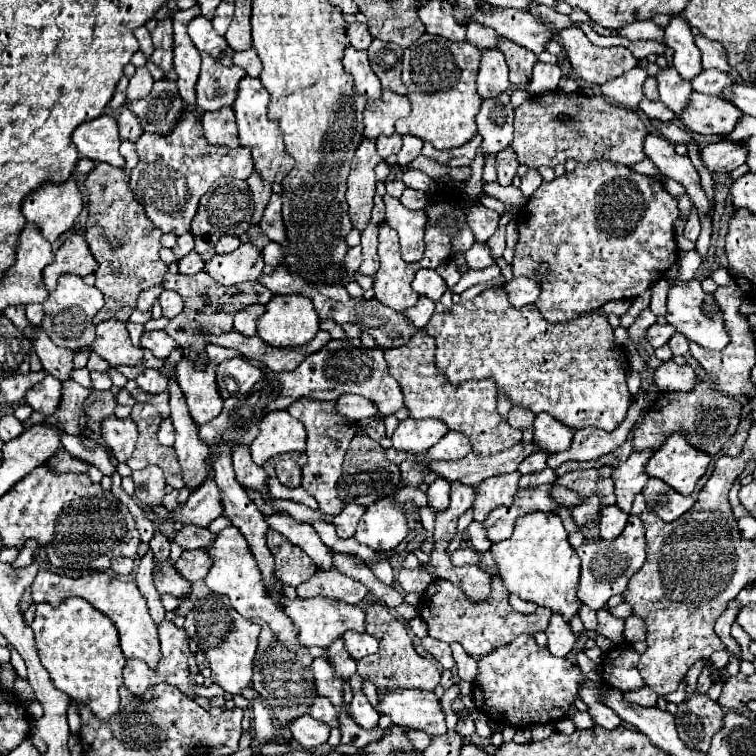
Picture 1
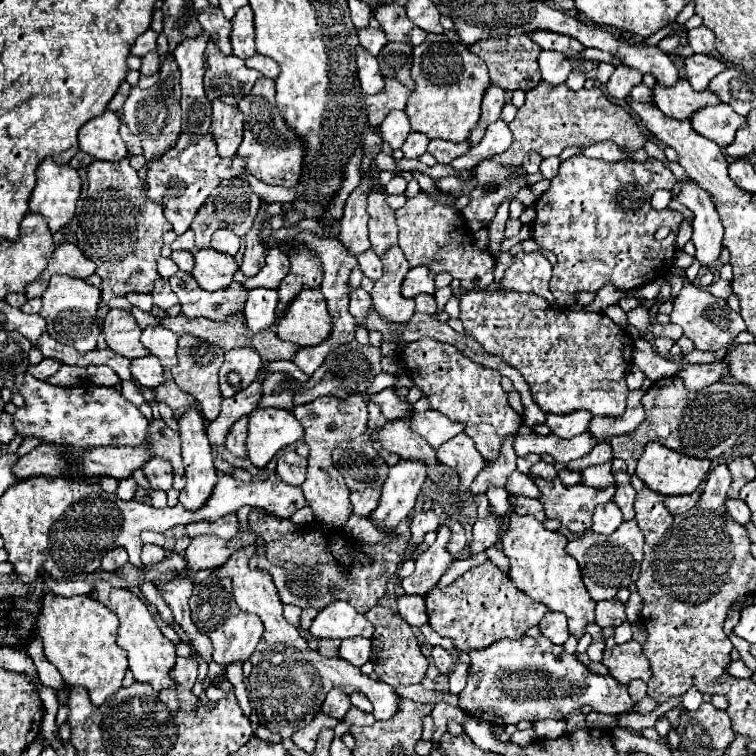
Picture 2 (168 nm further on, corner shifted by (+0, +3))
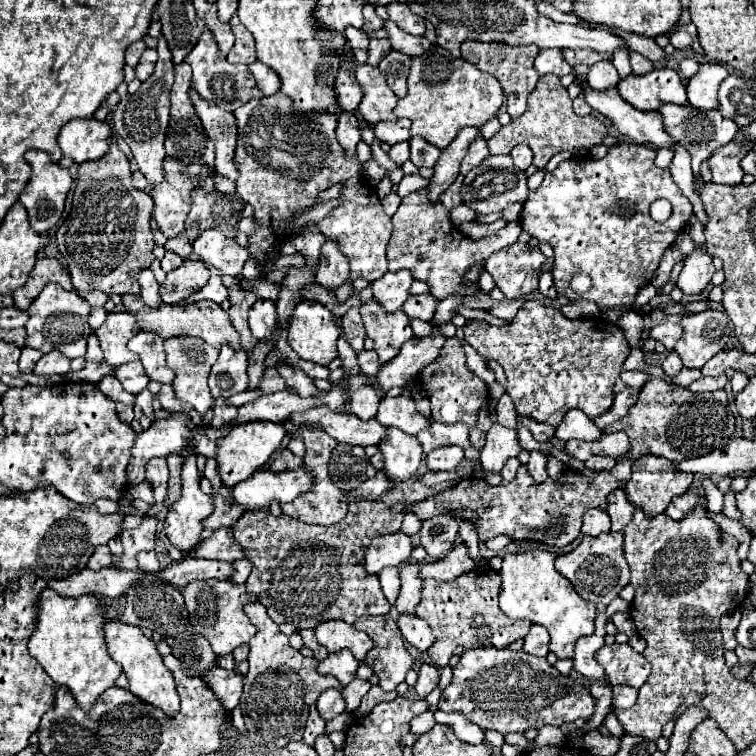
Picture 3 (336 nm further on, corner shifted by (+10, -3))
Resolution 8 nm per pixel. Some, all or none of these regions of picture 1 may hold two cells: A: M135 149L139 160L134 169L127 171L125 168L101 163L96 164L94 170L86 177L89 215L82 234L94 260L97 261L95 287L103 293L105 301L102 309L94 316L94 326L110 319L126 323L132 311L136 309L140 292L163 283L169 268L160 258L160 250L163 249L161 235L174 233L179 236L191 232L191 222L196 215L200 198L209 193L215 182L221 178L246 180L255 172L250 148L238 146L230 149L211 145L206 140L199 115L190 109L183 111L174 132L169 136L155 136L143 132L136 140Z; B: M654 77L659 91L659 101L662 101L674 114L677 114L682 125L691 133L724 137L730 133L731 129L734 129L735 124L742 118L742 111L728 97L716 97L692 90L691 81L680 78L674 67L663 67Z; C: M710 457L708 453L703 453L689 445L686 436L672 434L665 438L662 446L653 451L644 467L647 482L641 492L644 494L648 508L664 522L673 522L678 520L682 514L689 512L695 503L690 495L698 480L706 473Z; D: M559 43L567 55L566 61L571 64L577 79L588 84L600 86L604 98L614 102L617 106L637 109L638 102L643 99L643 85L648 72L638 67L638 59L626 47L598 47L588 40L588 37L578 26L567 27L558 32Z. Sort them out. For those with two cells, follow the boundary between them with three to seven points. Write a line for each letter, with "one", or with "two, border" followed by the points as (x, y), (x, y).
A: two, border (128, 171), (129, 187), (143, 205), (145, 214), (163, 233)
B: two, border (692, 90), (683, 108), (677, 114)
C: two, border (647, 478), (655, 477), (663, 480), (671, 488), (689, 496)
D: two, border (637, 66), (630, 68), (619, 76), (615, 76), (600, 86)

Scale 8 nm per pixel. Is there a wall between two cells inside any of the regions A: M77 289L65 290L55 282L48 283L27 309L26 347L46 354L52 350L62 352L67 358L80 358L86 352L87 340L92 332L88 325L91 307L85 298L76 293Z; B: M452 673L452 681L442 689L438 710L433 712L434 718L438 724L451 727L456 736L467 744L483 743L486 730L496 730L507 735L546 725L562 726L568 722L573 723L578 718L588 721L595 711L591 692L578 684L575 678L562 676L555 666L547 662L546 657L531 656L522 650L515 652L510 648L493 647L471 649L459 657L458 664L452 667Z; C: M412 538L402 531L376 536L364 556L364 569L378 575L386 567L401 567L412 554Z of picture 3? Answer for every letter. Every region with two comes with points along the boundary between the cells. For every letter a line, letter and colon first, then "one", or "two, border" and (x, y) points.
A: one
B: two, border (438, 709), (447, 712), (460, 711), (484, 731)
C: one

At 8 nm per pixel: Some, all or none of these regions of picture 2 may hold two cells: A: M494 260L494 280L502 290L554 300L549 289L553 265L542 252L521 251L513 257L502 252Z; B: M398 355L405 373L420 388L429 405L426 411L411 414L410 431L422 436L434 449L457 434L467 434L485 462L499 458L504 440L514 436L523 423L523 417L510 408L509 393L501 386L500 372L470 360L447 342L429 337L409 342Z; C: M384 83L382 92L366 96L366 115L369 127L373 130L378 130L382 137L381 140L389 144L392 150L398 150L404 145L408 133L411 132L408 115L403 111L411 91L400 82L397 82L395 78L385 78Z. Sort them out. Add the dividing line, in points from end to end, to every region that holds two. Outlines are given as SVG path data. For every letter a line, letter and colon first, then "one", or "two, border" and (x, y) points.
A: two, border (513, 257), (505, 270), (498, 283)
B: two, border (429, 409), (441, 412), (451, 419), (458, 421), (463, 426), (463, 432)
C: two, border (402, 111), (393, 109), (384, 118), (378, 129)

